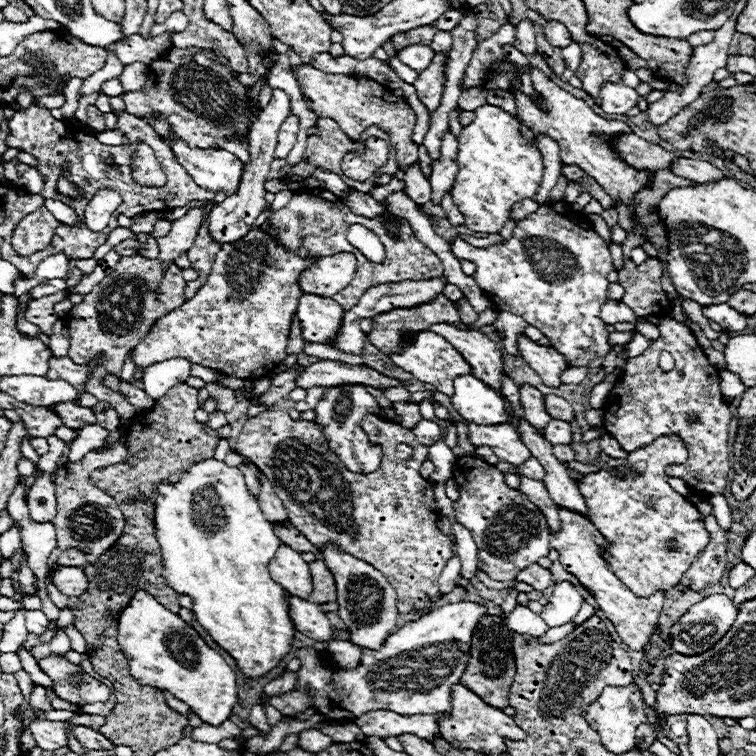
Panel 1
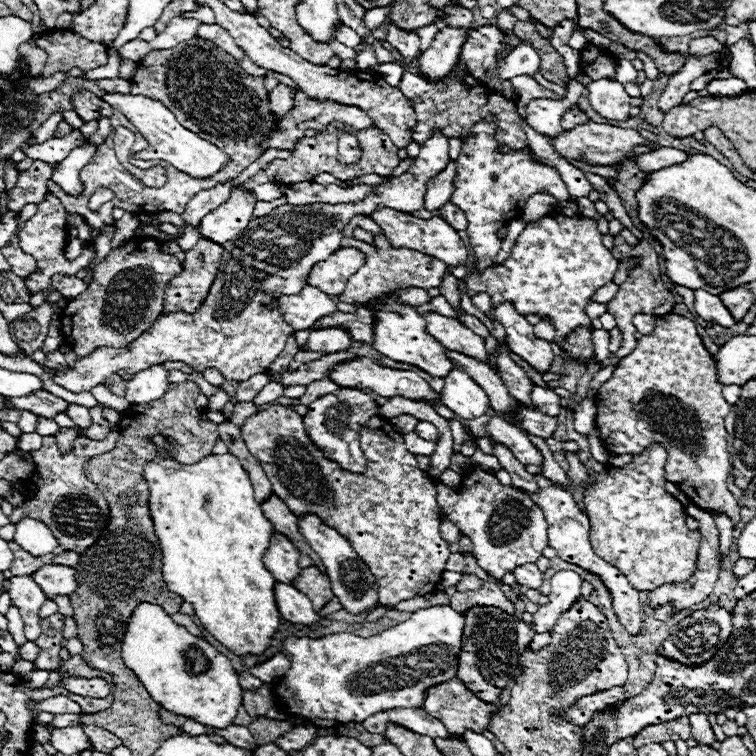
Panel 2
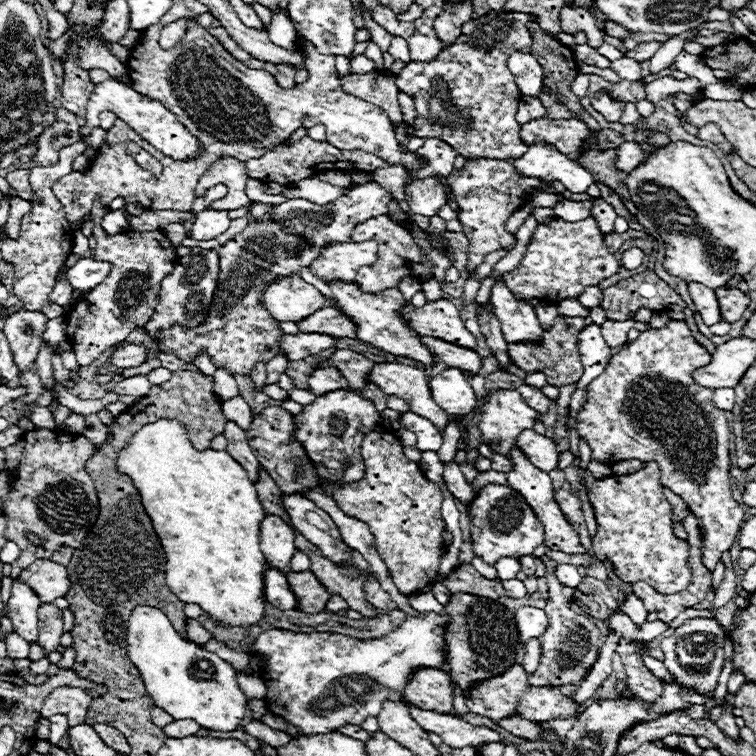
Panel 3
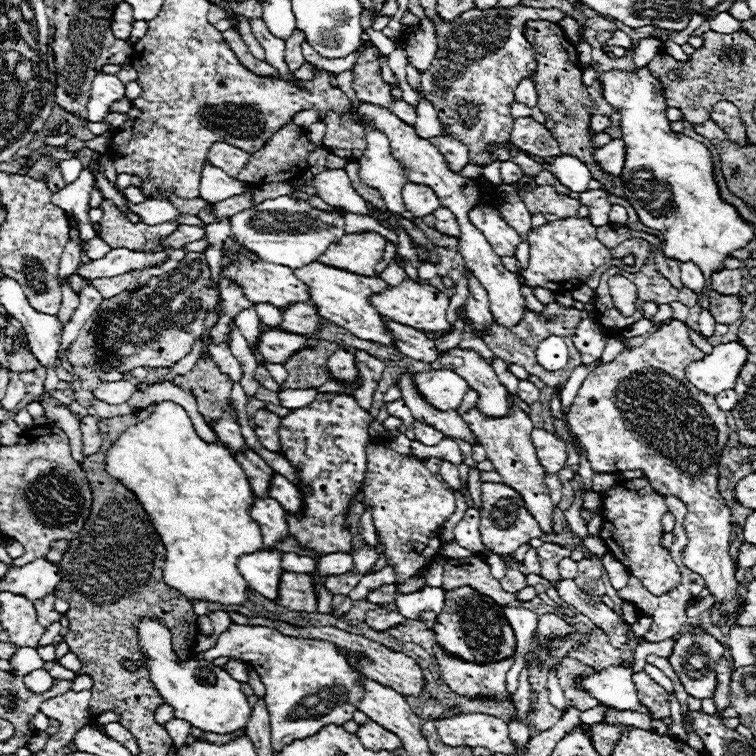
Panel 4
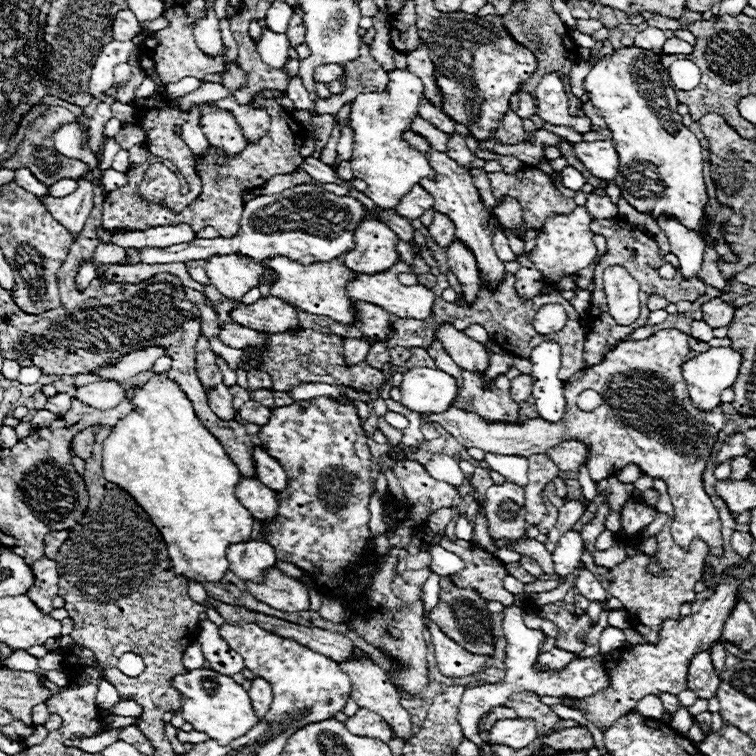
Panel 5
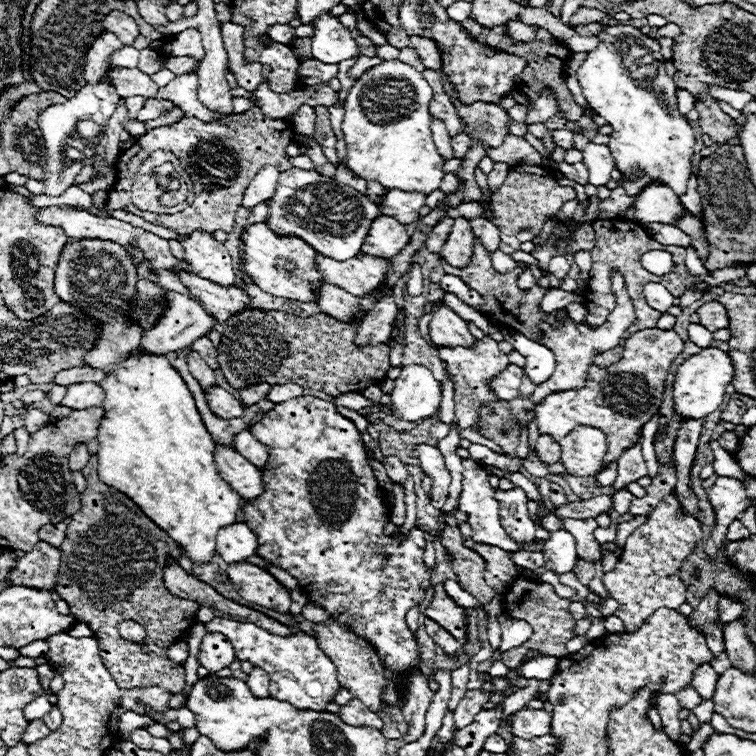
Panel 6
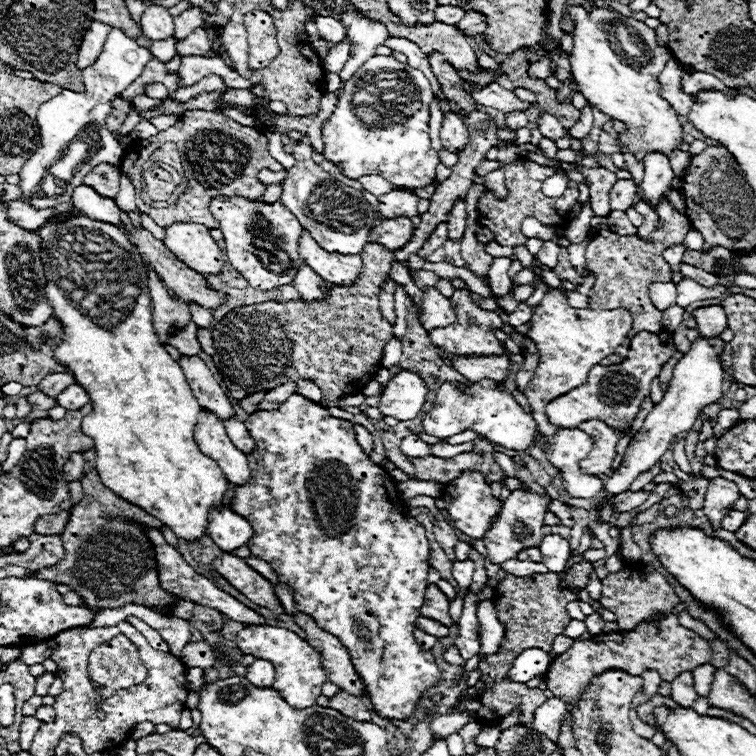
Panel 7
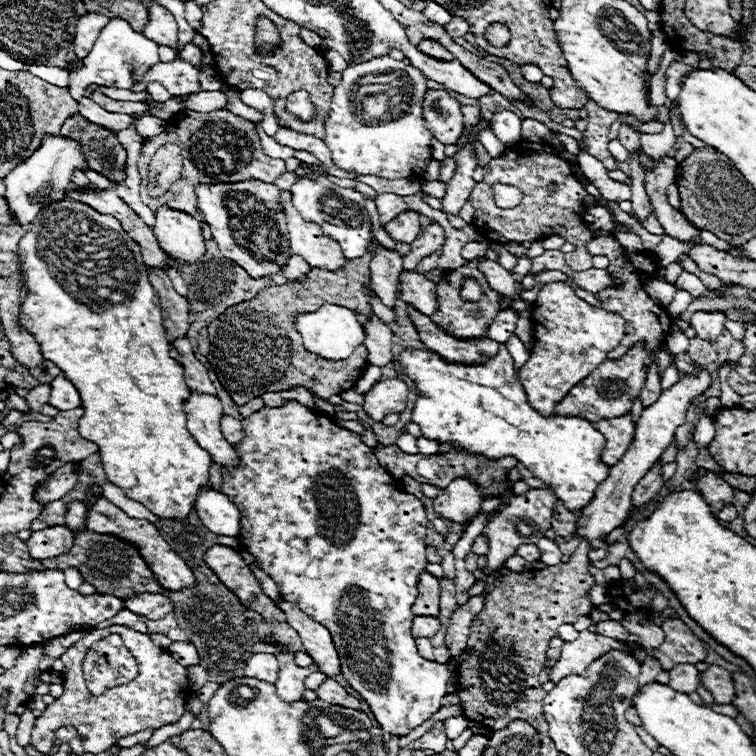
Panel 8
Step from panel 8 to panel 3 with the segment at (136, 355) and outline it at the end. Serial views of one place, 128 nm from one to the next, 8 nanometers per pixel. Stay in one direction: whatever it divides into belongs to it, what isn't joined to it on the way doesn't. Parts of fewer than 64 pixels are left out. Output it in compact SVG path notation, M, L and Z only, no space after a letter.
M160 418L154 424L142 426L130 440L128 444L120 450L118 458L116 458L116 470L126 474L132 484L136 486L136 490L140 492L142 498L142 506L146 508L146 514L150 516L150 520L154 522L154 530L162 542L162 548L166 550L166 584L170 586L170 590L186 604L198 604L206 614L210 614L212 618L216 618L218 622L230 624L230 626L252 626L256 624L262 614L264 614L264 584L262 584L262 572L264 572L264 554L260 552L260 522L264 518L264 508L256 496L256 488L252 484L252 480L248 478L246 470L226 452L226 450L196 450L192 446L192 442L188 440L186 428L178 422L178 420L168 420L168 418Z

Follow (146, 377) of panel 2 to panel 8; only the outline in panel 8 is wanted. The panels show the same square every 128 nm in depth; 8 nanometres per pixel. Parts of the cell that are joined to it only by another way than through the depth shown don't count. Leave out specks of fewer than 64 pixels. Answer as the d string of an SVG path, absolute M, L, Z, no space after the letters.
M58 376L50 382L48 404L58 410L72 410L72 408L78 408L82 402L80 402L80 394L74 388L74 384L66 380L64 376Z

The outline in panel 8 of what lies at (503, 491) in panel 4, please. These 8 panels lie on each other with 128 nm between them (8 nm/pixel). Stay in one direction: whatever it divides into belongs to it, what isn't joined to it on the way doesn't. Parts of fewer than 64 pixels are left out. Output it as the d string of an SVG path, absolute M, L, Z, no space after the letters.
M532 488L520 496L514 496L510 500L510 504L500 512L496 514L482 530L482 534L488 538L488 554L486 554L486 568L482 570L484 572L484 578L476 580L470 588L468 588L468 596L478 596L486 590L488 586L488 578L490 578L490 572L498 570L510 556L516 554L516 548L522 544L522 542L530 542L530 544L536 544L544 532L550 528L550 520L552 520L552 506L556 502L556 494L552 490L542 490L542 488Z

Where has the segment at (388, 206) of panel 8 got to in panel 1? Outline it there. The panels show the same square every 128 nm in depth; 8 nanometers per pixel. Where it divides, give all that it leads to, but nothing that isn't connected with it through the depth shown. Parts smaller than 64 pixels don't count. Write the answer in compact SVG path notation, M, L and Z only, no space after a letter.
M446 132L446 138L442 140L442 158L432 164L432 174L430 174L430 188L432 188L432 204L440 204L442 198L452 190L456 174L458 174L458 140Z

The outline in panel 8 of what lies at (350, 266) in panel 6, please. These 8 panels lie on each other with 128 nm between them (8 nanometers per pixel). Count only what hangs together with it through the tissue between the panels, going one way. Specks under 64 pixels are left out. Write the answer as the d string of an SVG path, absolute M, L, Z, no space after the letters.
M280 190L280 202L286 216L288 240L292 254L298 254L310 262L310 266L324 266L326 270L338 270L346 258L342 256L340 244L326 236L316 222L308 222L292 204L292 192Z

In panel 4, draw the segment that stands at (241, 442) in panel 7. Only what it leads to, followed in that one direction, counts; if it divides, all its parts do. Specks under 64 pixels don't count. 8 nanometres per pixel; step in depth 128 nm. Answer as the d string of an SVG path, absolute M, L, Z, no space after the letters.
M274 472L272 480L270 480L268 494L270 494L272 498L278 498L278 502L282 502L282 508L284 508L286 512L296 514L296 512L298 512L298 506L302 506L300 490L298 490L288 478L284 478L284 476L278 474L278 472Z

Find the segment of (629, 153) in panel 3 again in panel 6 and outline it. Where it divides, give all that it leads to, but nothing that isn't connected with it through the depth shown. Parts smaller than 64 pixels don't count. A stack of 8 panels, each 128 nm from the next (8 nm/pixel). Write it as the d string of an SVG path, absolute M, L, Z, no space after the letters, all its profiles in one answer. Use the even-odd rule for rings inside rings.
M552 130L552 138L554 138L556 146L560 146L560 148L564 148L564 150L574 148L574 146L572 146L572 132L570 132L570 130ZM586 144L586 148L582 148L584 154L584 164L590 172L590 184L594 186L602 186L610 180L610 172L614 170L614 158L610 154L608 146L600 146L600 144Z

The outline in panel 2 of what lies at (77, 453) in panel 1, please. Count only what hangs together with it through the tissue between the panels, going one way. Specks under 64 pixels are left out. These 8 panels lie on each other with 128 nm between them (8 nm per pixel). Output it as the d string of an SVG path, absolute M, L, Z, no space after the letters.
M68 404L68 416L74 420L74 424L82 426L82 429L86 426L90 426L90 414L88 414L88 408L86 406L80 406L80 404Z

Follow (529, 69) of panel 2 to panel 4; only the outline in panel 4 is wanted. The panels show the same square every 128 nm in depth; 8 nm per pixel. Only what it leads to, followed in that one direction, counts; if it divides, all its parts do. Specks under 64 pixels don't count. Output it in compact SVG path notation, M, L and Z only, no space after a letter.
M526 78L526 82L520 82L518 84L516 102L522 102L522 104L534 108L536 106L536 100L538 100L538 94L536 94L536 88L532 84L532 78Z

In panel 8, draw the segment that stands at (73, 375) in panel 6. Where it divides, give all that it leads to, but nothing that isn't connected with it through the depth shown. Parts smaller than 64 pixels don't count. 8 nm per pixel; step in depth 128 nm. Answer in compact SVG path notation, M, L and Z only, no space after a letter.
M50 384L36 386L34 390L30 390L26 394L26 402L28 402L28 406L30 406L32 412L38 412L48 402L48 396L50 396Z

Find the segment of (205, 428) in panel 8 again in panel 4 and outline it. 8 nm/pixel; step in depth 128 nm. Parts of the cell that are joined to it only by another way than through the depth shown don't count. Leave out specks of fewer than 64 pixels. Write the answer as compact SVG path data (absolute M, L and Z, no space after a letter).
M256 498L250 506L250 516L258 522L264 548L274 548L274 544L282 538L288 538L288 526L286 526L286 512L274 498Z

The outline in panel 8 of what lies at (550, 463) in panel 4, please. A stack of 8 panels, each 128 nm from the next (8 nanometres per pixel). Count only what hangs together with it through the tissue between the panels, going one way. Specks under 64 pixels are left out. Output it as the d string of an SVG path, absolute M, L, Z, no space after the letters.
M628 412L626 416L620 416L620 418L600 420L600 422L594 422L594 426L598 426L598 430L602 430L602 434L608 440L606 450L602 452L602 460L608 466L614 466L624 456L628 446L632 444L634 430L636 430L632 414Z

